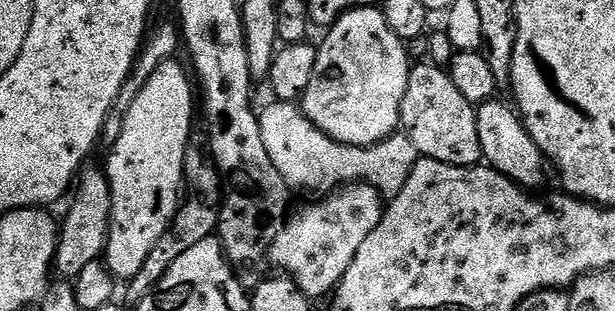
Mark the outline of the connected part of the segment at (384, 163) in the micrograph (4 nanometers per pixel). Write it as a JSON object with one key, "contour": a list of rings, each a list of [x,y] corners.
{"contour":[[[271,102],[267,109],[258,113],[259,125],[261,126],[261,139],[265,142],[265,150],[269,150],[269,158],[273,158],[273,166],[281,174],[281,178],[287,180],[292,189],[304,188],[307,192],[319,192],[315,194],[327,194],[340,186],[348,184],[372,184],[379,189],[384,197],[394,198],[409,182],[409,174],[413,166],[421,159],[417,146],[405,134],[396,134],[382,140],[379,144],[370,144],[368,148],[361,146],[349,146],[329,138],[304,114],[302,107],[295,102]]]}

